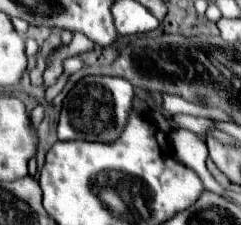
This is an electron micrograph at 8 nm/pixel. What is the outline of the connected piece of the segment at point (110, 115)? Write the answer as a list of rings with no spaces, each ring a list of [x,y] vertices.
[[[86,76],[82,78],[72,92],[66,96],[60,122],[58,122],[58,140],[88,140],[88,142],[114,142],[120,138],[120,130],[124,130],[124,122],[128,122],[128,114],[132,112],[132,84],[124,78],[110,76]]]

